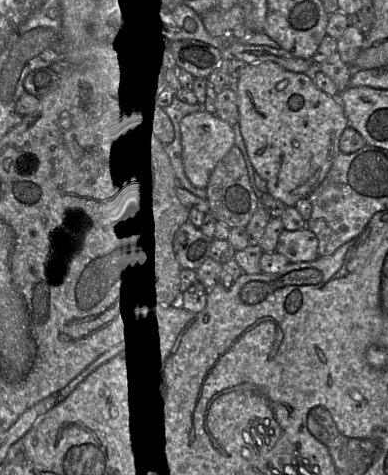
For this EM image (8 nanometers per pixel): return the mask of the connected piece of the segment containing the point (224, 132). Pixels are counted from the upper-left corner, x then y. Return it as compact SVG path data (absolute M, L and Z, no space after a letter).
M195 114L180 123L179 131L185 175L194 187L205 189L214 167L234 147L231 127L207 114Z

